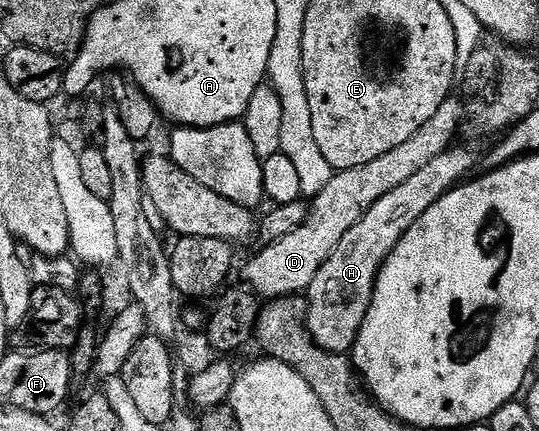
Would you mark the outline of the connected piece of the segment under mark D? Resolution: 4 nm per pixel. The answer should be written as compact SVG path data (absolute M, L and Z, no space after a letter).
M449 97L442 109L438 109L438 113L434 113L434 117L430 117L430 121L426 121L426 125L422 125L422 129L418 129L418 133L414 133L410 141L390 149L390 153L382 153L382 157L370 161L370 165L358 165L354 169L335 172L330 185L326 185L326 189L322 189L322 193L311 200L306 221L302 221L302 225L294 229L294 233L282 237L282 241L259 248L261 251L249 261L248 268L244 271L248 278L247 286L257 296L268 301L307 292L314 277L318 277L318 269L322 269L330 253L338 249L338 241L342 241L342 237L346 237L346 233L350 233L350 229L354 229L354 225L362 221L374 201L398 189L398 185L414 177L414 173L418 173L425 165L430 165L434 157L453 146L455 139L452 138L456 131L458 135L465 118L465 104L460 104L456 97Z

